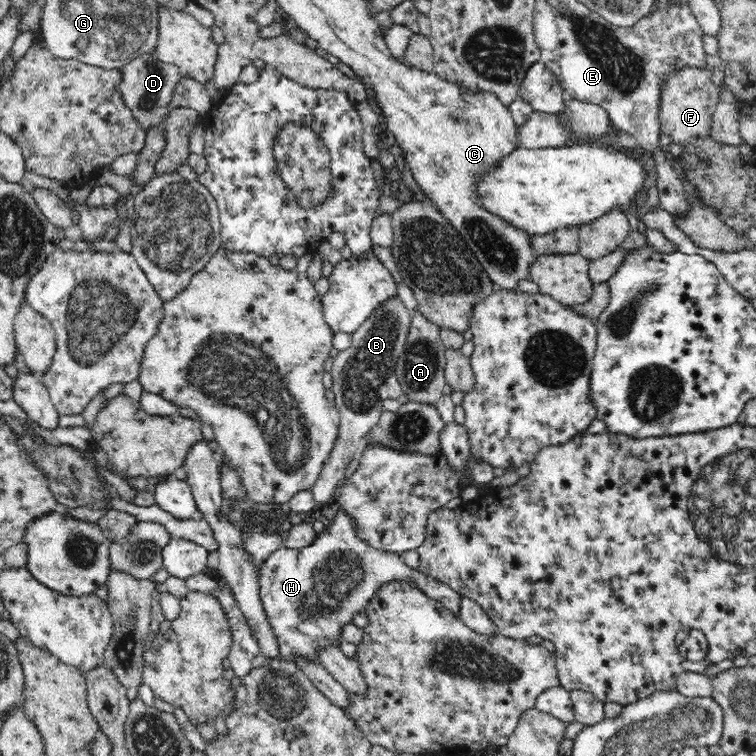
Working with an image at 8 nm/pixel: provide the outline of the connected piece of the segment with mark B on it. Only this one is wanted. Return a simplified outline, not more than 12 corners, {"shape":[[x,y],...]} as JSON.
{"shape":[[388,299],[334,357],[339,435],[310,490],[334,505],[348,464],[403,394],[412,313]]}

